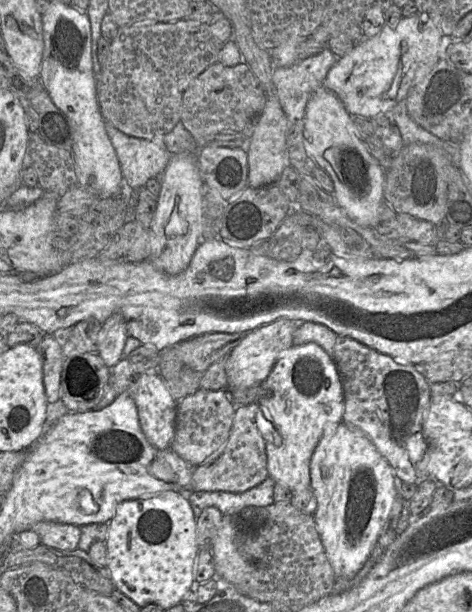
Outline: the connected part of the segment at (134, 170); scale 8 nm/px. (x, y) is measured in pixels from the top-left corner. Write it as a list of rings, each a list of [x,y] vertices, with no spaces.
[[[106,121],[105,129],[118,157],[125,185],[138,189],[144,187],[148,179],[162,175],[172,157],[172,154],[166,149],[164,135],[137,138],[126,135]]]

